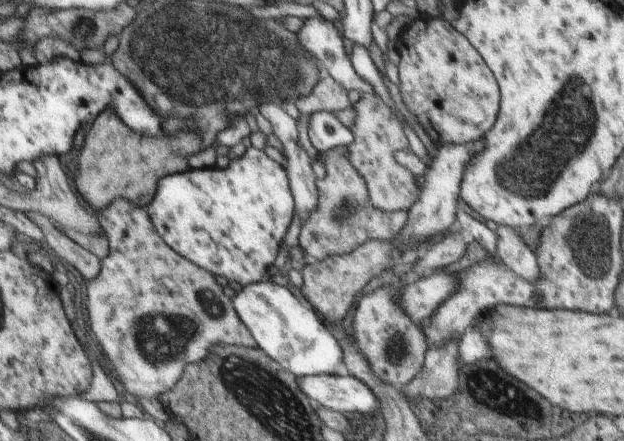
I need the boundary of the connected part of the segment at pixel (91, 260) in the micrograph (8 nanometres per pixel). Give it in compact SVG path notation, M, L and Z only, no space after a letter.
M31 212L29 216L31 216L33 224L41 228L44 236L47 236L49 244L63 256L63 259L67 258L86 280L92 281L100 277L103 271L103 263L99 256L95 256L93 252L89 252L87 248L83 248L81 244L69 238L64 232L61 232L53 224L53 219L51 220L51 218L36 212Z

